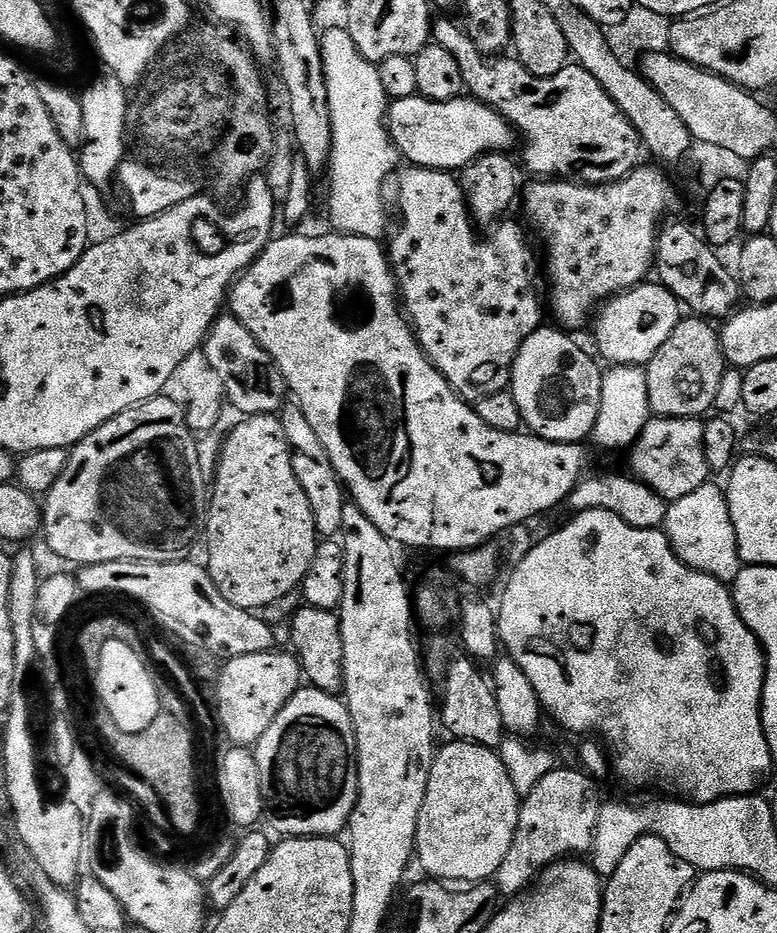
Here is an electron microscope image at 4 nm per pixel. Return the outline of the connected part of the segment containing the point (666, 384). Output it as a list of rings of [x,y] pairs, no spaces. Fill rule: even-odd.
[[[695,314],[682,318],[674,334],[662,342],[658,354],[646,365],[648,407],[656,416],[700,418],[713,411],[713,404],[726,371],[720,333],[707,319]],[[709,324],[709,325],[708,325]],[[709,411],[709,412],[708,412]],[[703,412],[708,412],[704,413]]]

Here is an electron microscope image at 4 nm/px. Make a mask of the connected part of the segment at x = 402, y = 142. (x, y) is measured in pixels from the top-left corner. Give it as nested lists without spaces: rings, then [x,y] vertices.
[[[419,94],[393,100],[386,117],[388,133],[401,157],[418,168],[455,173],[488,152],[508,152],[517,147],[518,132],[495,108],[461,94],[454,100],[428,100]]]

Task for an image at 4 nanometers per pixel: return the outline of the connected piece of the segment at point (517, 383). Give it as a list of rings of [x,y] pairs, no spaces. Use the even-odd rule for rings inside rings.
[[[542,326],[534,334],[530,334],[519,347],[518,357],[512,367],[510,391],[522,414],[523,425],[533,435],[559,444],[583,443],[591,437],[601,410],[603,371],[571,337],[571,333],[556,326],[548,327]]]

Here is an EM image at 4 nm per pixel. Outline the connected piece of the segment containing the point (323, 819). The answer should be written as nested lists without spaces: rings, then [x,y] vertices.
[[[301,687],[299,692],[295,692],[292,695],[290,702],[286,702],[286,706],[278,714],[278,718],[274,718],[274,722],[270,722],[270,730],[266,730],[266,734],[262,734],[259,740],[256,741],[254,755],[258,762],[258,774],[262,782],[264,803],[267,811],[276,815],[272,820],[272,824],[281,832],[279,834],[281,837],[331,836],[336,838],[347,829],[348,819],[352,816],[352,811],[358,798],[358,762],[356,761],[356,731],[352,725],[352,716],[348,712],[348,705],[344,703],[339,695],[324,692],[321,688]]]

